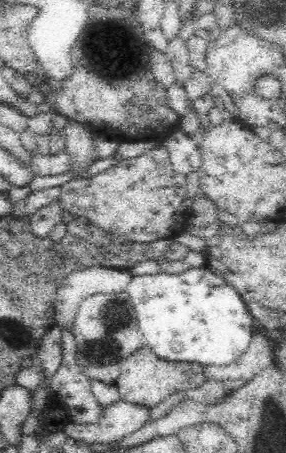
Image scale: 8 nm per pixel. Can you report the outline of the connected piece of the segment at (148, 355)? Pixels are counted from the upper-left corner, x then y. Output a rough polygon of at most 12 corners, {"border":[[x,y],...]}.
{"border":[[149,347],[120,361],[123,401],[155,407],[205,381],[197,363],[167,363]]}

